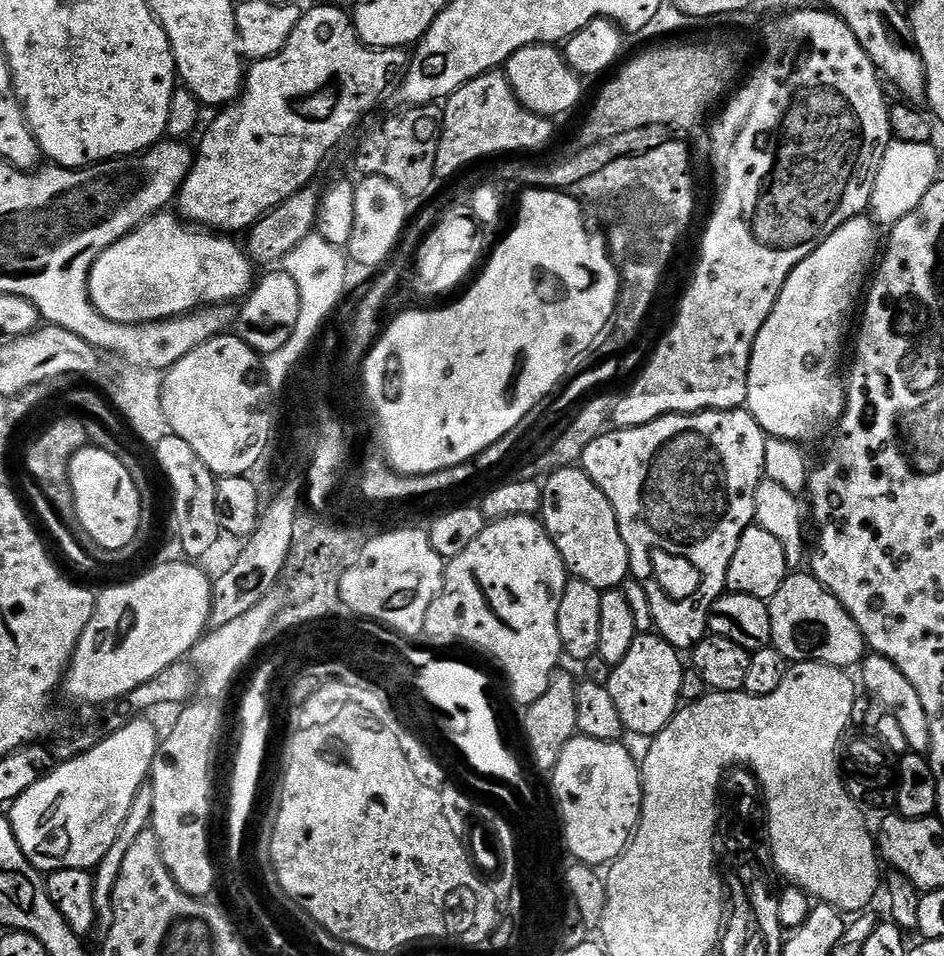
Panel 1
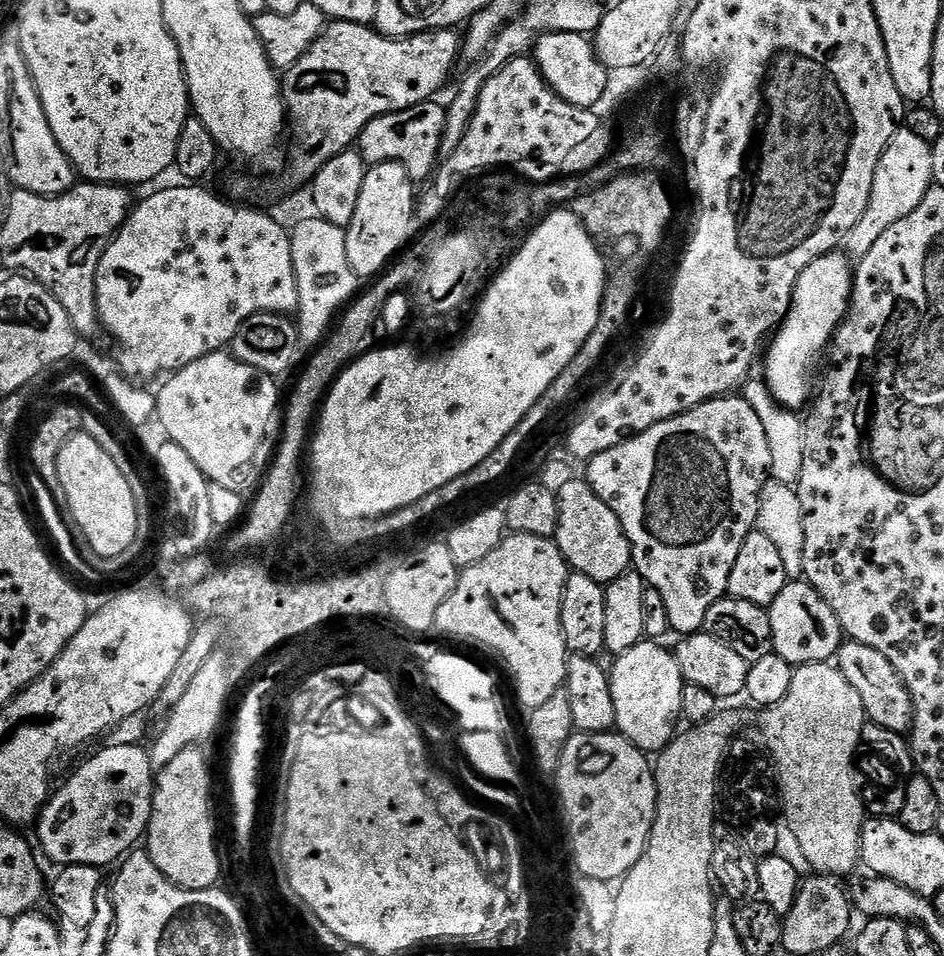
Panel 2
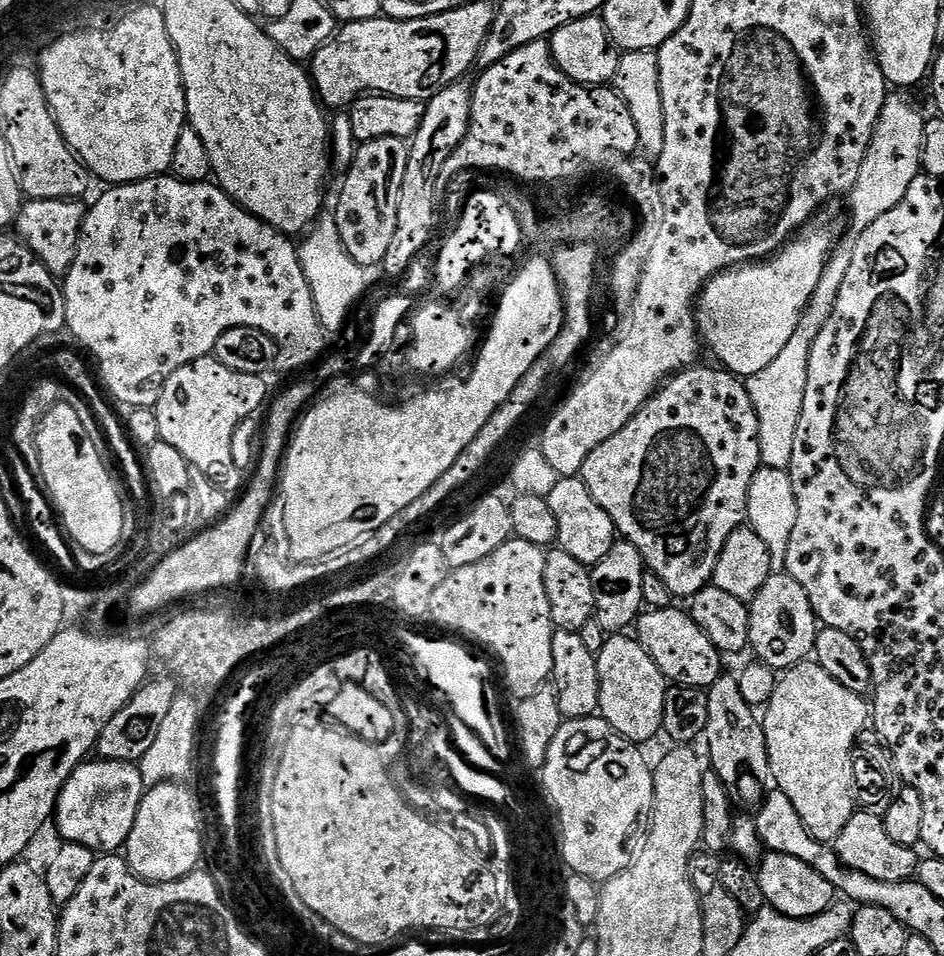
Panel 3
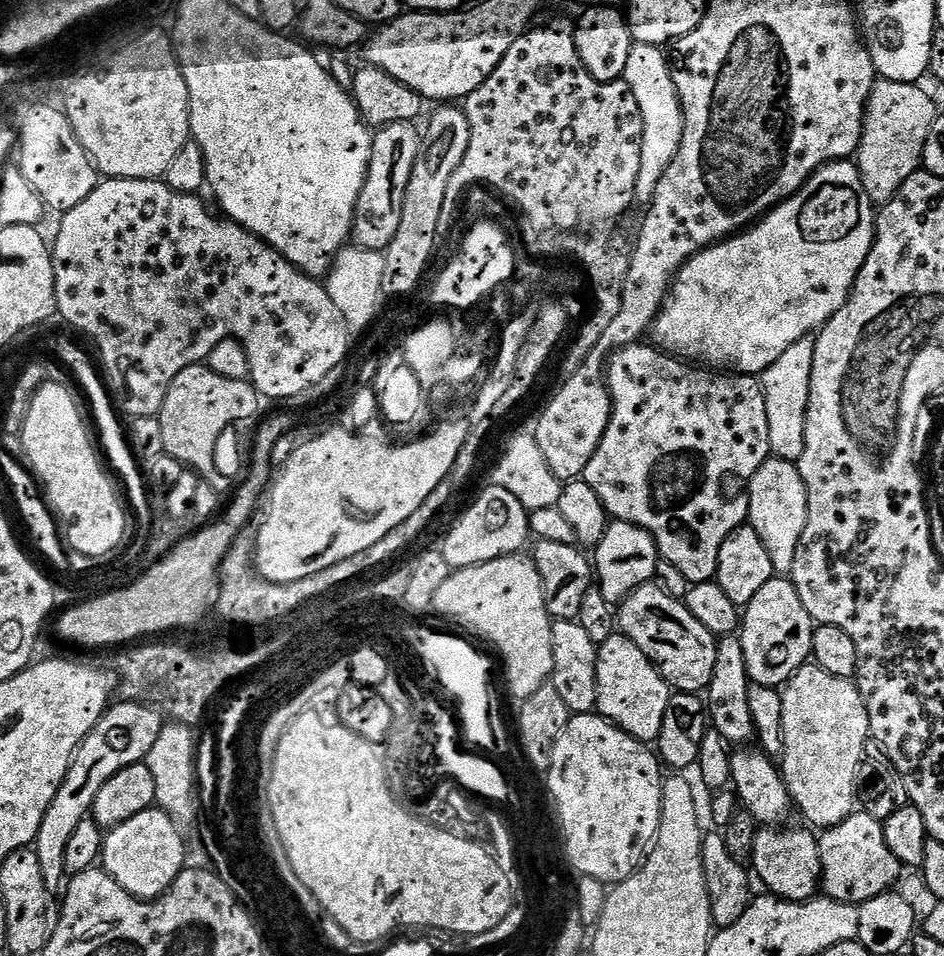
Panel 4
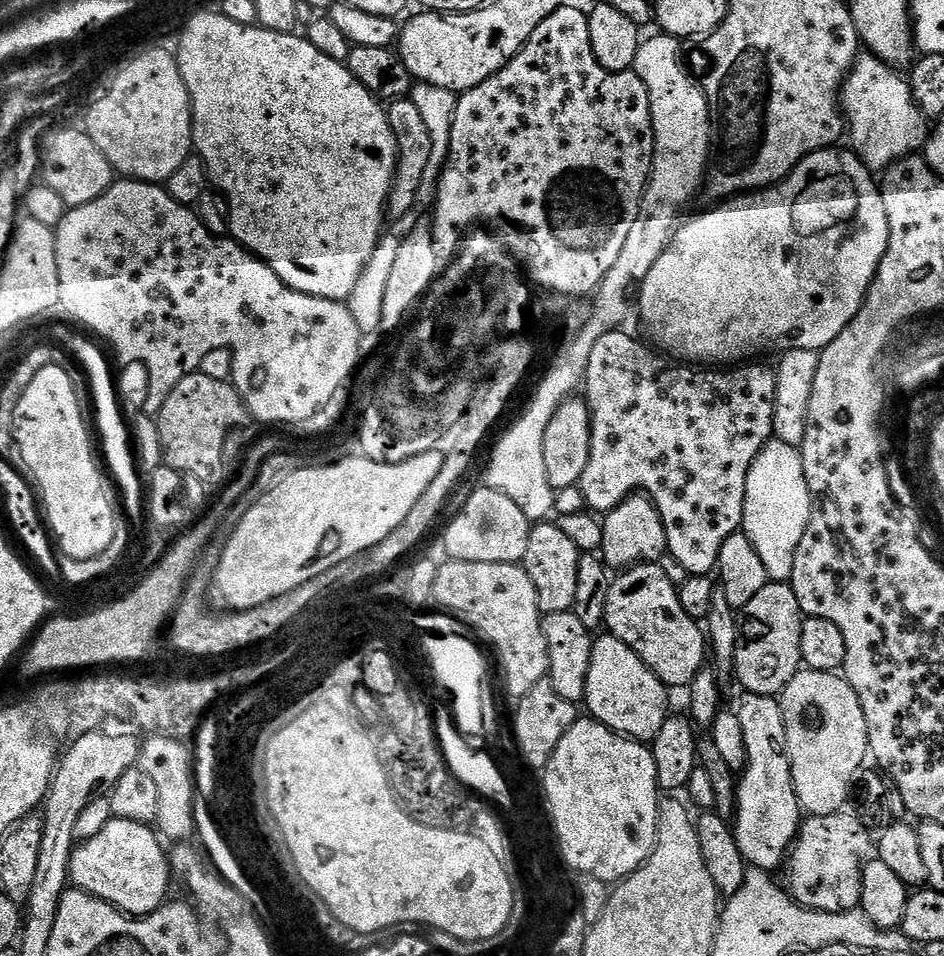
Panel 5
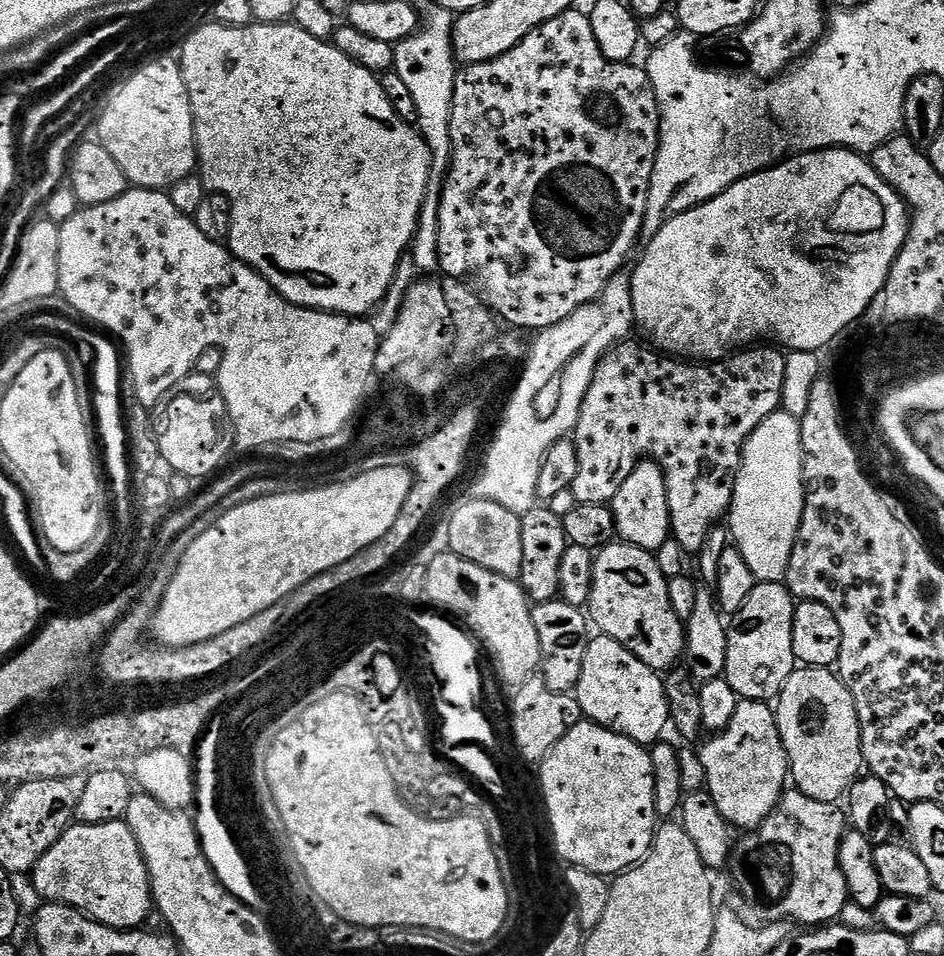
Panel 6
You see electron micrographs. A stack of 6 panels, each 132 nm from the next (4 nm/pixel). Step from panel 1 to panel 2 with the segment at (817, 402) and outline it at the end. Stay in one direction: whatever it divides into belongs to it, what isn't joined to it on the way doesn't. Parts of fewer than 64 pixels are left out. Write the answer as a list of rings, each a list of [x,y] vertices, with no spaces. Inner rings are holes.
[[[840,250],[820,256],[809,268],[802,270],[792,291],[788,313],[771,337],[772,345],[768,348],[768,361],[762,373],[772,397],[784,408],[800,410],[800,407],[803,409],[809,403],[814,392],[812,371],[816,368],[816,359],[824,347],[825,351],[831,345],[832,337],[836,335],[836,329],[848,310],[853,279],[853,261],[848,261]]]

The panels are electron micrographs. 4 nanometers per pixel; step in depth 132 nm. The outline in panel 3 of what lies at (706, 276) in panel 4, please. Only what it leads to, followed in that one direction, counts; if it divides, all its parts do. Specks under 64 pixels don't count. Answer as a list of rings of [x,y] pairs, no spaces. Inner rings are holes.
[[[811,228],[801,231],[771,258],[725,270],[705,283],[694,312],[696,327],[707,351],[709,348],[721,360],[717,361],[735,376],[747,378],[758,374],[758,370],[766,370],[766,366],[770,366],[770,362],[782,354],[782,346],[790,342],[794,330],[798,330],[798,322],[816,293],[820,279],[826,275],[827,268],[824,267],[836,244],[836,236],[830,229]]]

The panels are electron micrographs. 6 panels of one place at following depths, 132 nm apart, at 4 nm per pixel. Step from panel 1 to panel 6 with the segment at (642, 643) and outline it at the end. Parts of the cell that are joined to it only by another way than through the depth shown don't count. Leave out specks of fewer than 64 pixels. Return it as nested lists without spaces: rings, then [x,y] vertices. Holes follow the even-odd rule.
[[[603,634],[597,637],[597,640],[596,637],[589,639],[586,658],[582,662],[582,678],[578,680],[574,693],[577,702],[580,703],[581,713],[592,723],[601,724],[611,732],[622,734],[635,744],[655,745],[663,737],[660,735],[670,728],[668,700],[661,673],[646,666],[646,662],[642,662],[633,652],[626,650],[622,642]]]

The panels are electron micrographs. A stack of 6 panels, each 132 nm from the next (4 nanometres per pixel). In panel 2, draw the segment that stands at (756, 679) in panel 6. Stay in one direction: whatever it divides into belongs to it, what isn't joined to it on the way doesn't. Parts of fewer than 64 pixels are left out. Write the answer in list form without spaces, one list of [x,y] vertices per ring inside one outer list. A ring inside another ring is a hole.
[[[807,582],[785,584],[766,608],[772,631],[772,650],[793,666],[831,661],[842,643],[842,629],[834,610]]]

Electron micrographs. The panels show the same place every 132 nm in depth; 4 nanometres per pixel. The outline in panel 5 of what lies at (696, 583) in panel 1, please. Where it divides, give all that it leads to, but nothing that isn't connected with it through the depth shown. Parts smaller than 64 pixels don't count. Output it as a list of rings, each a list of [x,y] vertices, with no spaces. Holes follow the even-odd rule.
[[[617,330],[607,332],[602,338],[598,338],[598,342],[594,344],[594,350],[590,352],[582,381],[582,392],[588,401],[588,409],[592,412],[592,437],[590,438],[590,458],[586,462],[586,470],[582,474],[578,487],[584,495],[585,505],[596,514],[611,512],[633,494],[641,492],[648,495],[656,504],[656,509],[664,523],[668,543],[667,555],[678,558],[678,562],[686,566],[689,576],[707,576],[716,567],[718,554],[722,550],[722,542],[726,542],[730,534],[741,531],[746,502],[746,478],[750,474],[750,466],[754,458],[758,458],[765,444],[773,439],[776,370],[775,367],[767,368],[766,365],[760,364],[764,362],[748,362],[743,366],[733,367],[731,370],[705,370],[700,366],[689,366],[683,362],[677,362],[661,354],[655,347],[645,344],[632,336],[627,336],[624,330]]]

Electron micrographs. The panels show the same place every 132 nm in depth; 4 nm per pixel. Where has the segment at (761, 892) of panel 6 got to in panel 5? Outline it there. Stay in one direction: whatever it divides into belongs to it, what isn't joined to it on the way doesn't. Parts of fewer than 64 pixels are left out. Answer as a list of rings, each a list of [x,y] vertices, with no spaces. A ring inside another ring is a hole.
[[[841,810],[825,816],[808,816],[800,825],[800,834],[792,846],[790,859],[786,864],[786,869],[788,868],[787,891],[800,904],[814,910],[845,912],[851,908],[859,908],[864,866],[868,863],[873,852],[873,833],[862,823],[859,815],[852,813],[851,816],[848,810]]]

